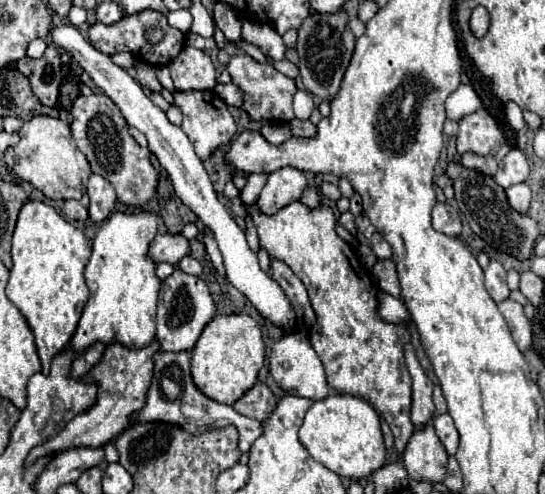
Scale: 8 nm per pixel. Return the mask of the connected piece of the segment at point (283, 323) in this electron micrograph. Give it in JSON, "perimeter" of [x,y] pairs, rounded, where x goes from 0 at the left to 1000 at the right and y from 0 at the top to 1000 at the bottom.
{"perimeter":[[[134,51],[101,55],[97,59],[97,87],[105,95],[127,103],[134,111],[134,119],[163,148],[163,156],[174,164],[174,172],[218,217],[218,225],[229,237],[229,245],[240,257],[251,257],[270,277],[273,302],[292,322],[295,338],[310,350],[325,399],[372,447],[376,460],[383,460],[391,468],[394,488],[398,488],[402,508],[406,508],[409,528],[413,528],[420,573],[461,609],[461,617],[475,630],[475,638],[494,646],[505,662],[534,674],[541,666],[538,617],[530,617],[530,605],[523,601],[519,585],[501,569],[501,561],[494,553],[479,549],[472,516],[457,504],[457,496],[450,488],[446,464],[428,447],[428,439],[417,431],[417,423],[402,411],[398,391],[391,383],[391,370],[387,370],[387,362],[383,362],[383,354],[380,354],[380,346],[372,338],[372,326],[361,318],[361,310],[354,302],[354,289],[336,269],[336,261],[317,253],[306,241],[303,225],[295,225],[273,200],[273,192],[262,184],[262,176],[229,140],[211,132],[200,111],[178,103],[163,83],[156,83],[149,75],[149,67]]]}

